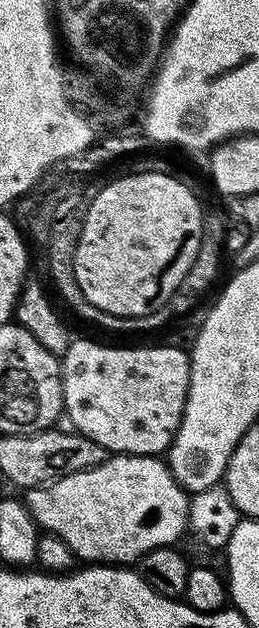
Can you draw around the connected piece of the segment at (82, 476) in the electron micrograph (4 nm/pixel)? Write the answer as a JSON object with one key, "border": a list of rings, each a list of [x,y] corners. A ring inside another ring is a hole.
{"border":[[[118,454],[86,472],[74,472],[57,482],[36,486],[27,491],[22,500],[41,531],[66,540],[81,563],[136,564],[154,548],[179,543],[179,538],[188,530],[189,497],[189,491],[178,484],[168,469],[167,461],[156,456]]]}

